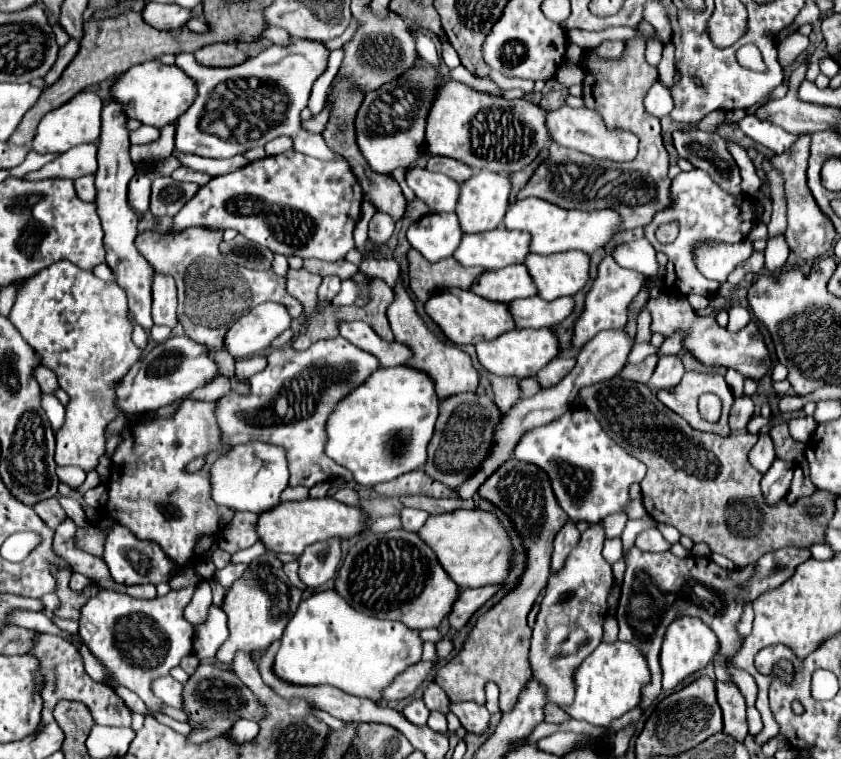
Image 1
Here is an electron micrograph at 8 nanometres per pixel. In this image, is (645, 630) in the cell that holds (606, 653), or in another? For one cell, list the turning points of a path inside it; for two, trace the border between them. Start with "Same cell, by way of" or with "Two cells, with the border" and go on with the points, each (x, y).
Two cells, with the border (618, 639), (638, 646), (648, 661), (652, 681), (642, 690), (642, 701), (640, 704)

